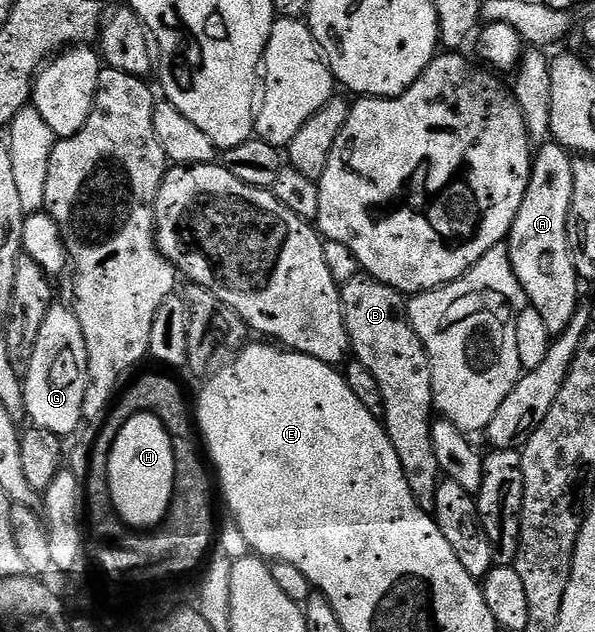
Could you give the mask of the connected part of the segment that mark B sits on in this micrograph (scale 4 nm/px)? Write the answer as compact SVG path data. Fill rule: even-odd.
M359 272L351 280L340 287L341 311L349 337L349 348L352 357L375 376L375 384L379 384L379 392L383 392L383 425L391 440L391 448L395 448L395 456L399 456L399 464L405 473L407 484L423 512L433 513L435 508L435 492L437 483L443 475L439 468L439 460L435 460L435 446L431 440L435 407L433 405L433 377L431 364L425 346L409 323L406 295L395 288L370 278L368 274Z

